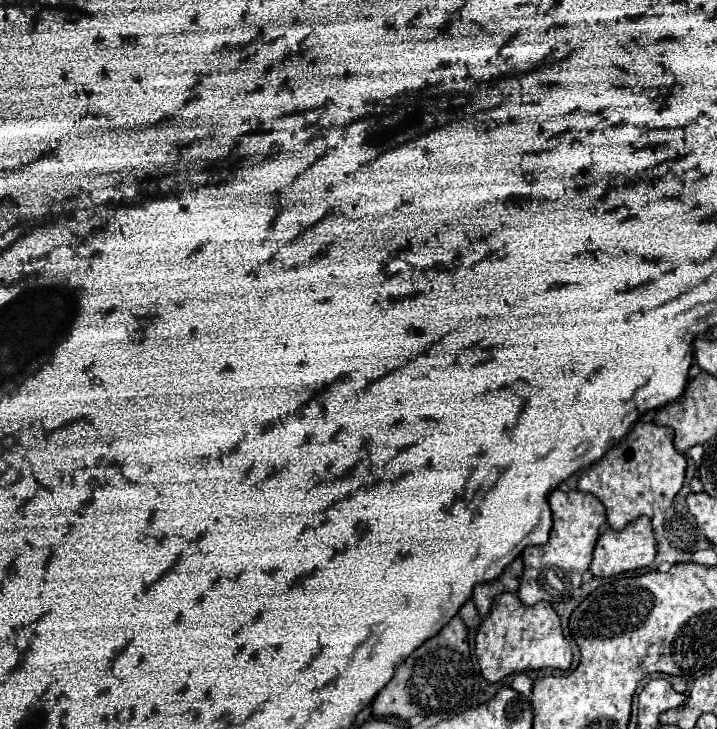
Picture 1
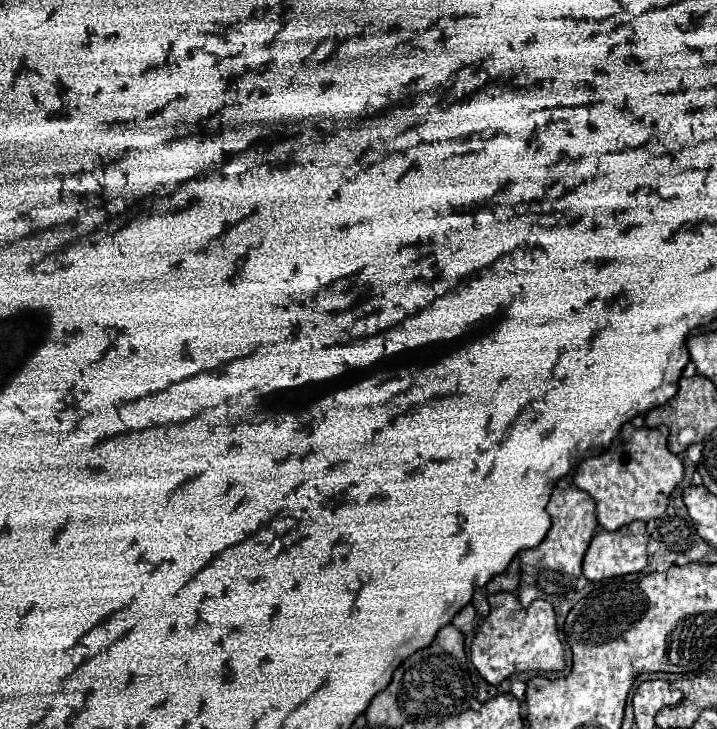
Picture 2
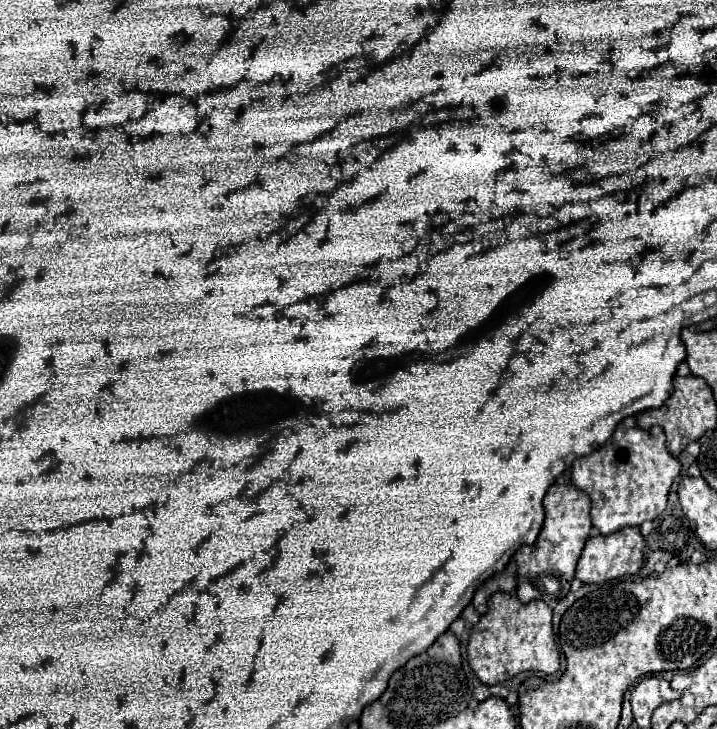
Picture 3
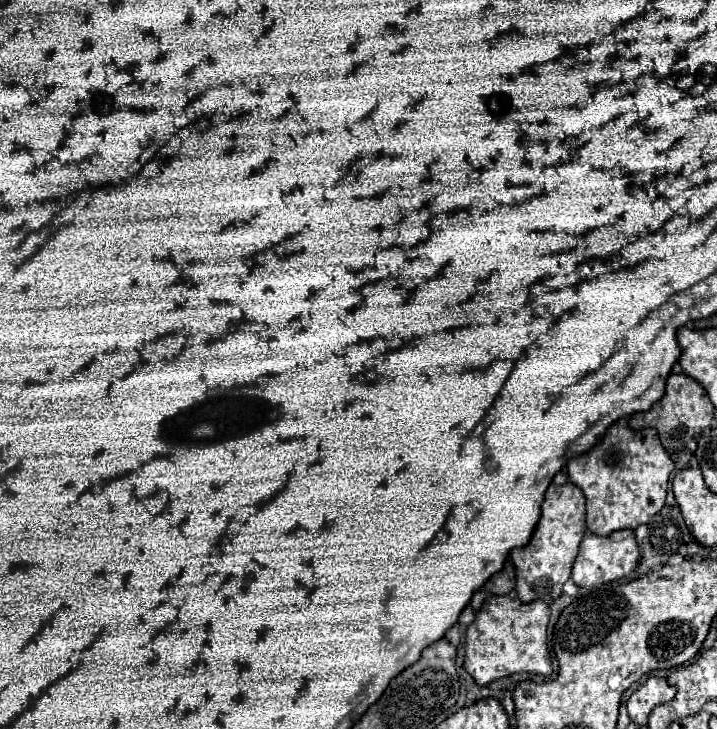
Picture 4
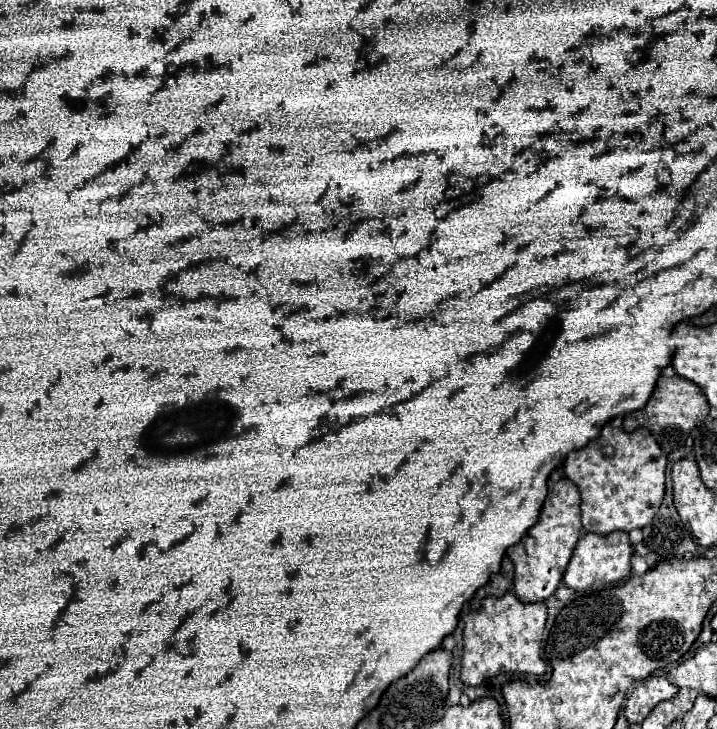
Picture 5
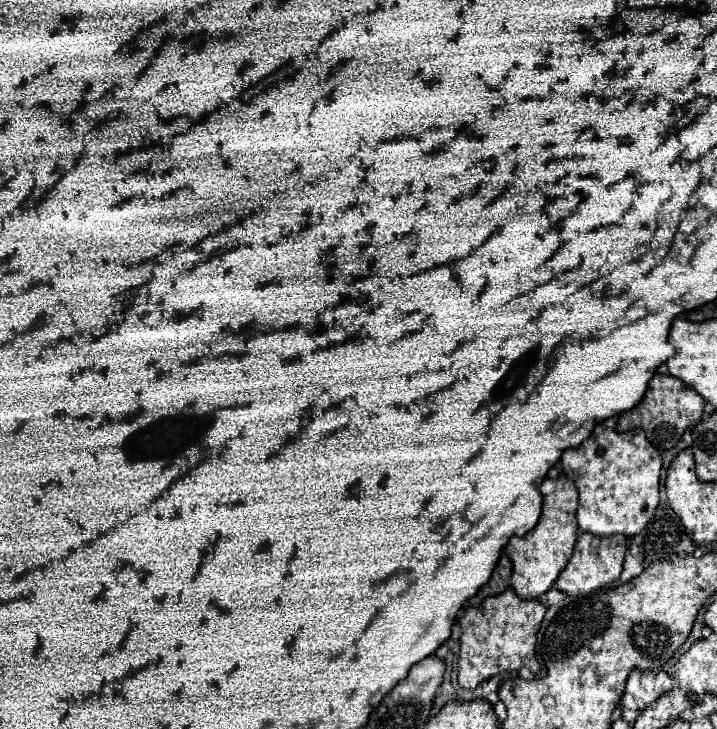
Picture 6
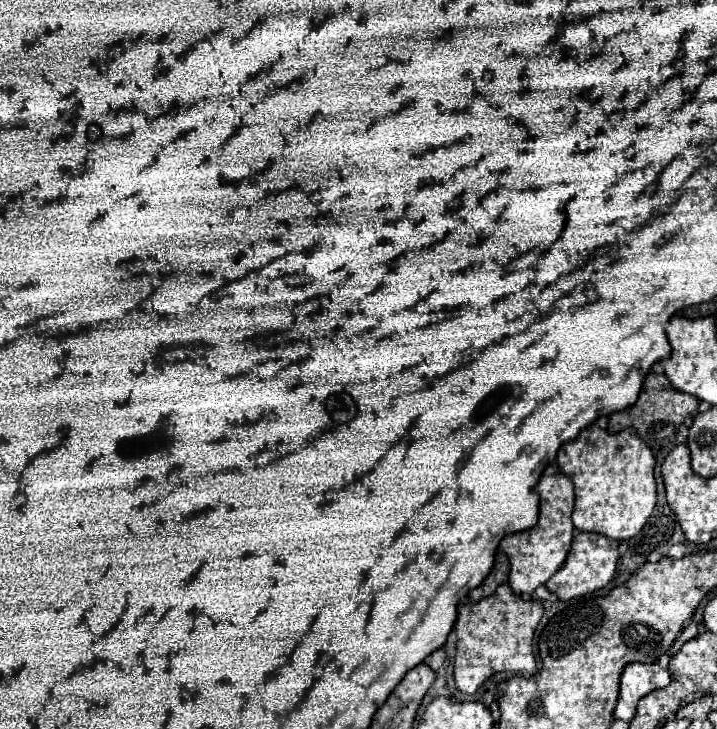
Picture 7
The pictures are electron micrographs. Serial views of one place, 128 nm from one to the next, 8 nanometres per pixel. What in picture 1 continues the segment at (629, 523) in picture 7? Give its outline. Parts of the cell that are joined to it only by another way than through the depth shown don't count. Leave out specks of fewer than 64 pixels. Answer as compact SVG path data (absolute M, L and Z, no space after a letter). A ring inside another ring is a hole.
M636 422L632 430L604 454L604 458L580 474L578 490L594 494L604 504L610 528L620 530L640 516L652 518L672 504L684 484L686 470L686 456L674 450L672 440L672 428Z

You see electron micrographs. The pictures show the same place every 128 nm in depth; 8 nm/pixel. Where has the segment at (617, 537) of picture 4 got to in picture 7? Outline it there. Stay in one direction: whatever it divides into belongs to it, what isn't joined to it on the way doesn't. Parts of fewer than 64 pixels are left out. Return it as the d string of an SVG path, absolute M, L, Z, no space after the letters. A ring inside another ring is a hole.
M580 532L578 536L574 536L572 548L566 556L566 562L562 564L562 568L546 582L546 588L558 596L558 600L568 602L576 596L584 596L588 592L594 592L598 588L604 588L616 574L618 568L618 542L616 540L608 540L602 534L594 534L594 532Z

